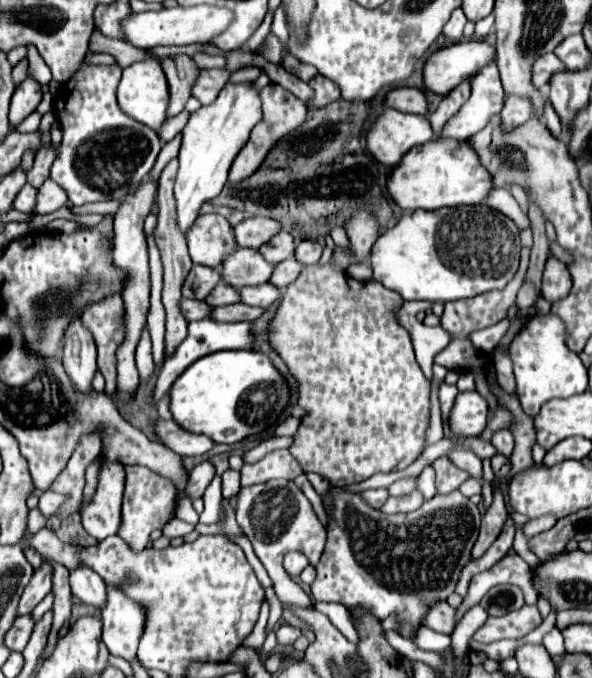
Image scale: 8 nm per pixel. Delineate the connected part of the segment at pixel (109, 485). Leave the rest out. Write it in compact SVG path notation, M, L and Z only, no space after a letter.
M102 462L98 470L98 488L84 504L80 518L84 530L96 540L104 540L118 532L122 522L120 504L124 492L126 470L122 462Z

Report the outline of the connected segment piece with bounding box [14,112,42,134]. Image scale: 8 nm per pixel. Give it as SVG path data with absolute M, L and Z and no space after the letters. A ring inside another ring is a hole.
M34 112L34 114L30 114L28 118L24 118L14 130L18 130L18 132L22 132L22 134L30 134L30 132L34 132L34 130L38 130L38 124L40 124L40 114L38 112Z

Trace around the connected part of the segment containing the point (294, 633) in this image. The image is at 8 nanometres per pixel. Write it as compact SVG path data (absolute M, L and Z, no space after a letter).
M282 624L278 630L276 630L276 640L278 640L278 646L282 648L288 648L296 642L296 638L300 636L302 632L290 624Z

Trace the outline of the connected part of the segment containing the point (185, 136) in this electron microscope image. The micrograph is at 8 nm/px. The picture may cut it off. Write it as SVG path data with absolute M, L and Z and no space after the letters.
M250 82L226 84L214 104L202 106L194 114L190 114L188 124L182 130L182 146L178 154L180 168L174 186L176 220L182 234L186 234L192 228L194 220L200 216L202 204L206 204L222 192L232 160L242 150L250 136L250 130L260 122L260 118L262 110L258 90L254 90Z

